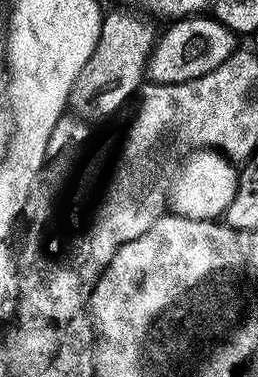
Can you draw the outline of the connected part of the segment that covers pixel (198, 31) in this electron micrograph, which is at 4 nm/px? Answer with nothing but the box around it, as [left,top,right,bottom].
[147,16,238,86]

